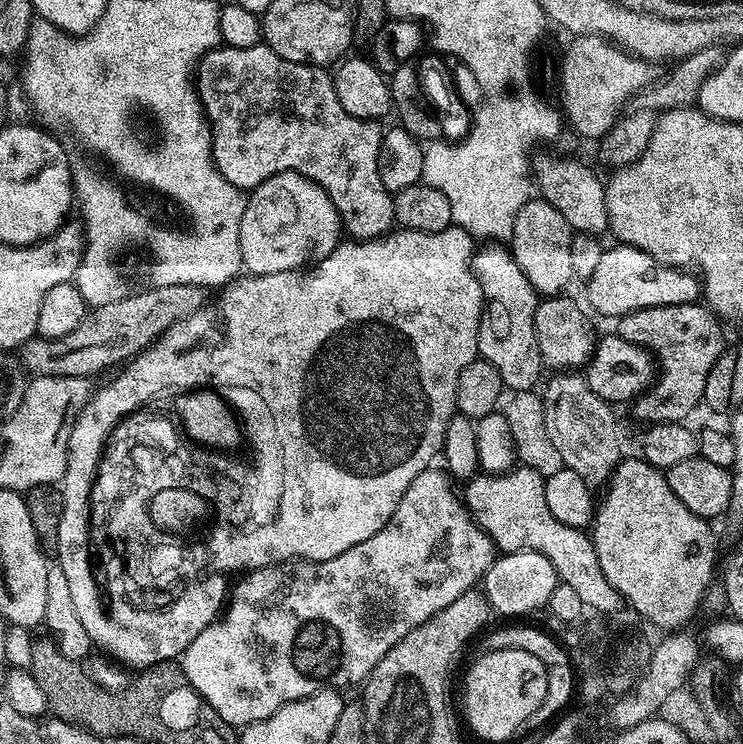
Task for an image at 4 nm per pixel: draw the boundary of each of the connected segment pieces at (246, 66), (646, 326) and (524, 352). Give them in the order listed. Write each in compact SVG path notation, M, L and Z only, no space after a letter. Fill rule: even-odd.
M263 42L255 44L254 46L246 46L245 48L217 46L211 48L209 52L204 53L198 61L198 67L195 69L194 76L198 81L200 107L212 132L212 160L216 163L216 169L220 171L222 178L226 178L226 182L230 182L242 190L256 188L262 182L274 178L274 174L297 172L299 176L305 176L306 179L315 182L319 188L326 190L330 202L334 202L334 210L338 210L343 231L347 233L351 239L376 240L378 237L387 236L389 232L393 231L396 218L394 206L392 205L393 193L388 192L386 186L382 186L382 174L378 174L378 150L380 149L382 128L380 128L381 125L374 120L354 120L346 118L342 106L334 94L328 94L328 97L324 100L324 88L326 92L326 76L324 80L324 72L325 69L323 67L314 64L290 62L286 58L274 54L274 50L270 50L268 45Z
M703 303L671 304L643 308L619 317L615 321L614 332L615 335L626 338L626 342L647 348L658 361L658 375L647 389L646 396L652 400L700 402L704 399L706 378L726 347L724 332L719 323L721 321L716 313Z
M484 246L472 260L472 272L484 291L486 310L480 316L478 330L479 359L490 362L502 378L505 389L513 393L533 391L541 383L542 361L538 350L538 338L534 334L534 314L538 303L538 293L522 274L518 262L511 251L504 252L500 246Z

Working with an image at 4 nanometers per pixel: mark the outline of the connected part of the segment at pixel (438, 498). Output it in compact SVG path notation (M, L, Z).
M430 466L410 482L398 510L390 514L390 522L366 542L325 560L264 564L241 575L237 584L235 581L222 615L190 642L182 657L188 685L223 720L247 726L268 720L282 706L323 688L345 690L351 684L363 685L374 666L410 630L422 626L438 610L446 610L454 598L462 598L483 581L494 559L492 540L476 525L463 499L452 493L453 481L447 471L437 468Z

